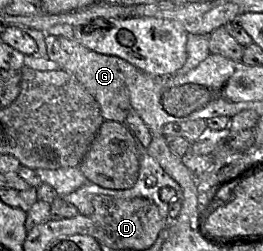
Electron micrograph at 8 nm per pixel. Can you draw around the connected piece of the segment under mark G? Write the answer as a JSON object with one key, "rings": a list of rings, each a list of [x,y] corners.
{"rings":[[[46,35],[46,56],[56,62],[61,70],[74,76],[90,93],[99,105],[104,120],[125,123],[131,108],[128,94],[130,85],[140,70],[117,56],[110,56],[92,51],[74,39],[64,36]]]}

